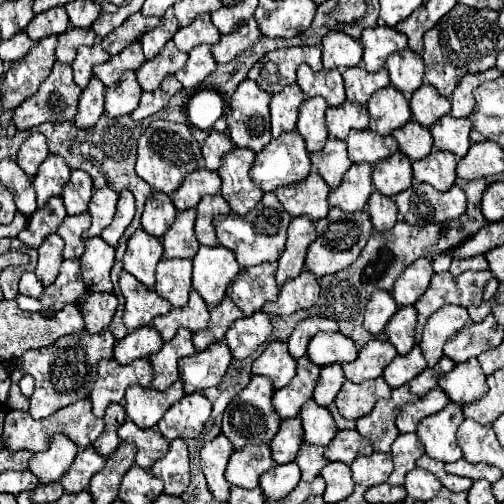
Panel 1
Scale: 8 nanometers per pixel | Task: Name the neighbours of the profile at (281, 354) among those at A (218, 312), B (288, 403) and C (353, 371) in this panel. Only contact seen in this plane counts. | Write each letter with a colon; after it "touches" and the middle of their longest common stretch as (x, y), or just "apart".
A: apart
B: touches (291, 379)
C: apart

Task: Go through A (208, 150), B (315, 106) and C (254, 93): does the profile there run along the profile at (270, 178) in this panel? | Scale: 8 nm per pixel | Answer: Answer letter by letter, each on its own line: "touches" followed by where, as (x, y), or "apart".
A: apart
B: touches (303, 142)
C: touches (264, 146)

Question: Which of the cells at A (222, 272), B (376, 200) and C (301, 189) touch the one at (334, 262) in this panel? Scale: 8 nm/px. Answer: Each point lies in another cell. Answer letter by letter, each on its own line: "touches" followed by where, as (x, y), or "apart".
A: apart
B: touches (370, 219)
C: touches (324, 217)

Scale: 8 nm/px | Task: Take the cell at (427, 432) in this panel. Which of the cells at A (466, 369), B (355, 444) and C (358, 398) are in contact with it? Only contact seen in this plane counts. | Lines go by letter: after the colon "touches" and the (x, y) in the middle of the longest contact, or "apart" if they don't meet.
A: touches (457, 403)
B: apart
C: apart

